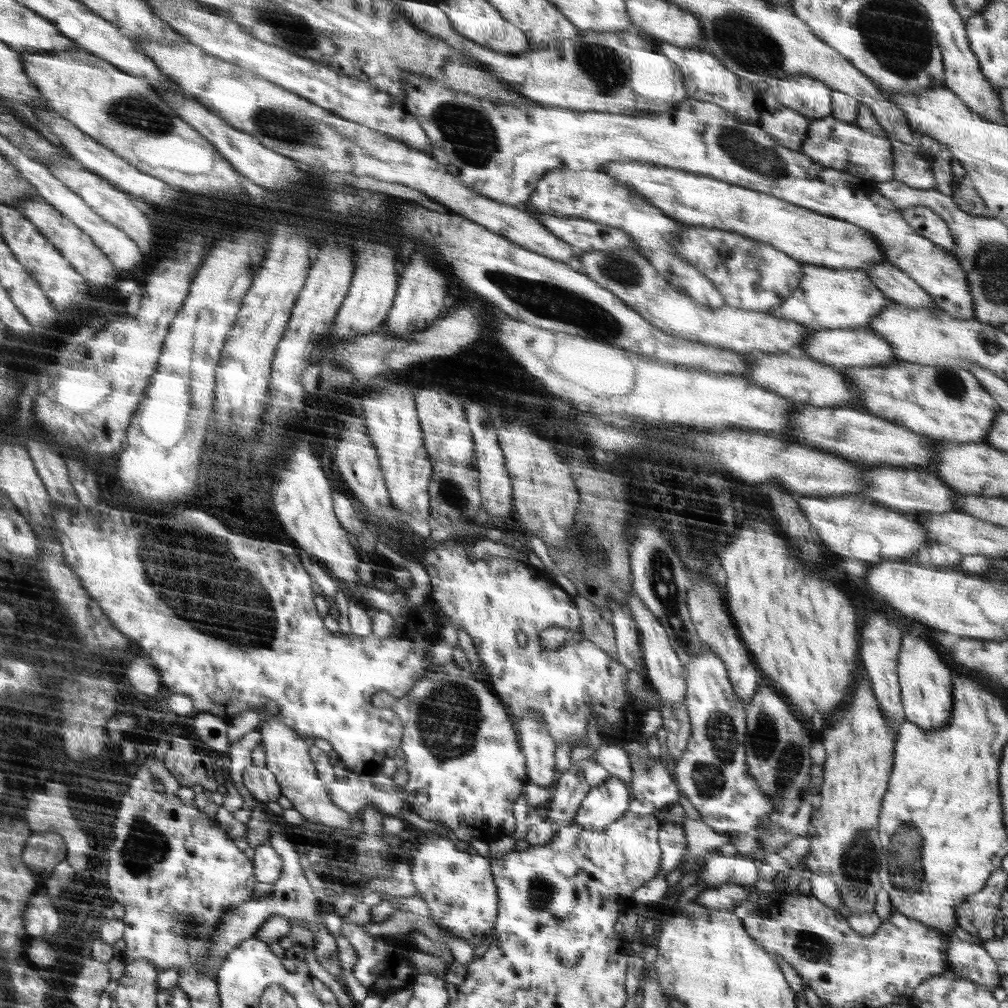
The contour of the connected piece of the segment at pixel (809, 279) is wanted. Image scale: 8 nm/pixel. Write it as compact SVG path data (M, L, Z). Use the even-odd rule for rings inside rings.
M801 263L803 275L786 300L768 312L778 318L799 322L814 331L866 326L870 319L894 301L874 286L864 270L828 268Z

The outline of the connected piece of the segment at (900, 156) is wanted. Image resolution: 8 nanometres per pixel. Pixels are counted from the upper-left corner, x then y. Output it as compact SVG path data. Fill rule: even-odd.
M893 138L891 142L892 155L894 155L893 179L903 182L915 189L934 189L935 180L931 171L931 163L924 160L922 152L908 143Z

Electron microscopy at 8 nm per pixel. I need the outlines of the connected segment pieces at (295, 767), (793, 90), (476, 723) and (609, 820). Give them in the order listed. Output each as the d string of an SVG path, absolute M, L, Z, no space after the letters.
M269 715L269 718L262 720L256 731L262 735L262 745L267 756L268 770L275 774L282 796L286 796L292 802L293 808L314 823L340 830L350 828L351 813L334 804L327 789L327 783L318 776L312 756L308 756L308 744L300 740L301 736L298 736L298 733L294 732L288 724L273 718L273 715Z
M795 74L771 80L766 87L779 103L810 120L831 116L831 94L834 90L828 88L821 80Z
M448 663L446 665L434 666L429 668L429 672L425 672L423 678L415 683L413 690L409 692L403 698L396 698L394 706L392 706L396 712L398 712L401 720L404 722L404 735L402 739L402 746L400 750L404 752L405 766L408 771L408 782L405 784L404 789L410 794L418 790L426 790L428 794L428 801L416 804L412 802L412 805L408 804L418 816L426 820L441 820L451 830L451 836L458 838L461 842L466 844L471 843L472 840L481 840L482 842L490 844L490 842L496 842L496 840L502 838L502 824L508 816L512 816L512 804L514 800L520 796L520 790L522 790L522 784L526 786L529 783L528 768L524 768L524 752L520 752L520 745L518 744L518 736L510 724L511 716L508 716L506 712L506 706L498 700L498 696L492 694L486 686L484 686L484 680L480 681L466 669L462 669L457 664Z
M609 775L606 782L587 792L573 822L584 830L602 833L627 811L631 802L626 785L617 776Z

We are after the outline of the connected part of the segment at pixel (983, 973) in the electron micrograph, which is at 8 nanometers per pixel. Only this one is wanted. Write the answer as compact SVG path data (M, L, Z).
M953 936L947 957L952 971L949 976L970 980L992 992L1000 986L997 965L982 944L962 941Z

